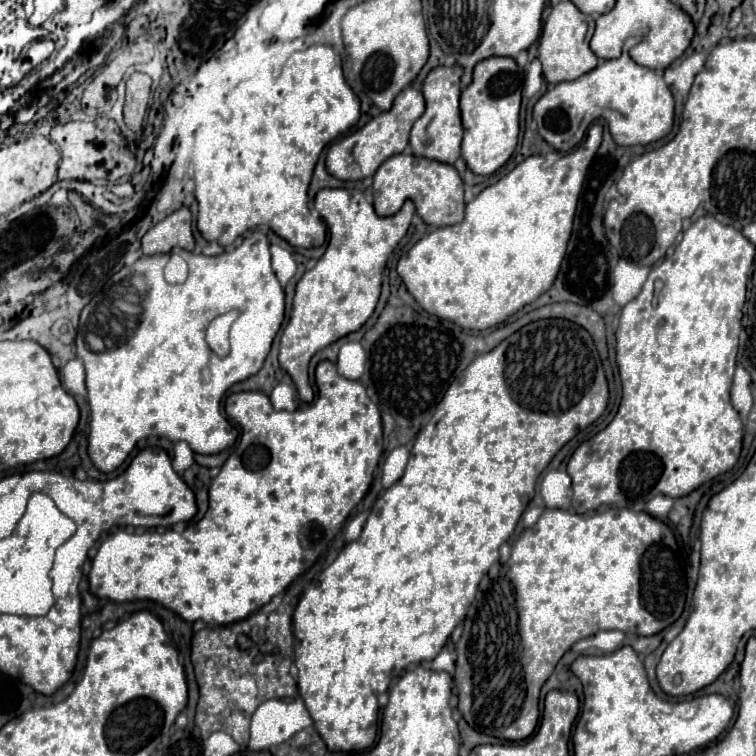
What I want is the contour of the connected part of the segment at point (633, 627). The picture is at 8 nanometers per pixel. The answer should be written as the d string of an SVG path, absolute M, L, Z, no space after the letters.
M546 508L542 512L542 516L538 518L538 522L524 530L524 534L514 542L512 546L512 556L508 560L508 570L506 576L512 584L512 588L480 588L476 600L472 602L472 606L468 608L468 616L464 620L464 634L456 644L456 688L458 688L458 710L462 712L464 720L478 732L502 738L502 740L524 740L531 737L539 723L540 708L538 708L538 696L540 696L540 688L542 684L548 680L548 676L554 672L556 664L560 662L560 658L572 648L574 642L578 642L580 638L592 636L600 630L622 630L622 632L632 632L632 634L640 634L640 636L650 636L650 634L658 634L660 630L664 630L666 626L670 626L672 622L678 620L678 616L684 610L684 570L676 558L676 536L674 532L660 520L656 520L654 516L650 516L648 512L634 512L630 508L608 508L600 514L576 514L570 510L552 510Z

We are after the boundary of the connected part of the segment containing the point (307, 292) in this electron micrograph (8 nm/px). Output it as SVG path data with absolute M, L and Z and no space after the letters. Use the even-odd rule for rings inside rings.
M322 188L316 194L314 206L322 216L330 240L324 256L296 284L292 316L280 338L280 364L290 374L302 402L312 402L314 398L306 370L310 358L338 338L356 332L372 316L386 260L408 232L414 216L414 204L406 200L400 212L380 218L364 193L356 189Z

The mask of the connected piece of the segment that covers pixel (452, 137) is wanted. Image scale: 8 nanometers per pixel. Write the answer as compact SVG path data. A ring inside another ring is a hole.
M438 66L430 70L430 74L426 76L422 86L426 112L416 120L410 132L410 148L414 156L438 160L444 164L454 164L460 158L460 142L462 142L462 122L460 122L460 110L458 110L460 76L462 76L460 66L452 66L452 68Z

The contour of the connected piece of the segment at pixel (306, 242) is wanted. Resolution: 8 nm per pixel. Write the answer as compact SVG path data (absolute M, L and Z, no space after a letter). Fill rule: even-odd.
M314 44L310 46L308 50L302 50L302 52L294 52L286 64L282 66L280 74L274 76L274 74L258 74L242 84L238 84L226 98L226 104L228 108L232 110L232 118L230 120L222 120L220 116L214 116L208 124L204 124L198 132L196 132L196 148L194 148L194 182L196 182L196 200L198 200L198 230L200 234L208 240L208 242L218 242L222 246L228 246L232 244L238 236L242 236L246 230L258 226L258 224L266 224L270 226L280 238L284 238L290 246L296 246L296 248L314 248L314 246L322 246L324 240L326 240L326 228L324 224L310 216L310 206L308 206L308 189L314 172L314 166L316 166L316 160L320 156L320 152L324 150L326 144L330 144L332 140L337 139L338 136L347 133L355 127L358 118L360 118L360 102L356 98L356 94L352 92L352 88L346 84L344 80L344 74L342 74L342 62L340 62L340 56L330 48L330 46L324 46L324 44Z

